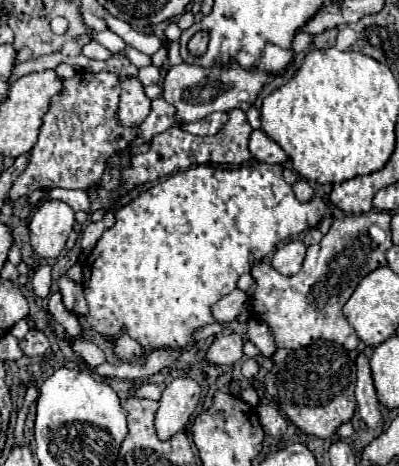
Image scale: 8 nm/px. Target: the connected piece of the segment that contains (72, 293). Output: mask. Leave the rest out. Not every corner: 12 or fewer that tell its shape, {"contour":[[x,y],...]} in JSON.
{"contour":[[61,276],[59,292],[67,310],[87,314],[83,288]]}

